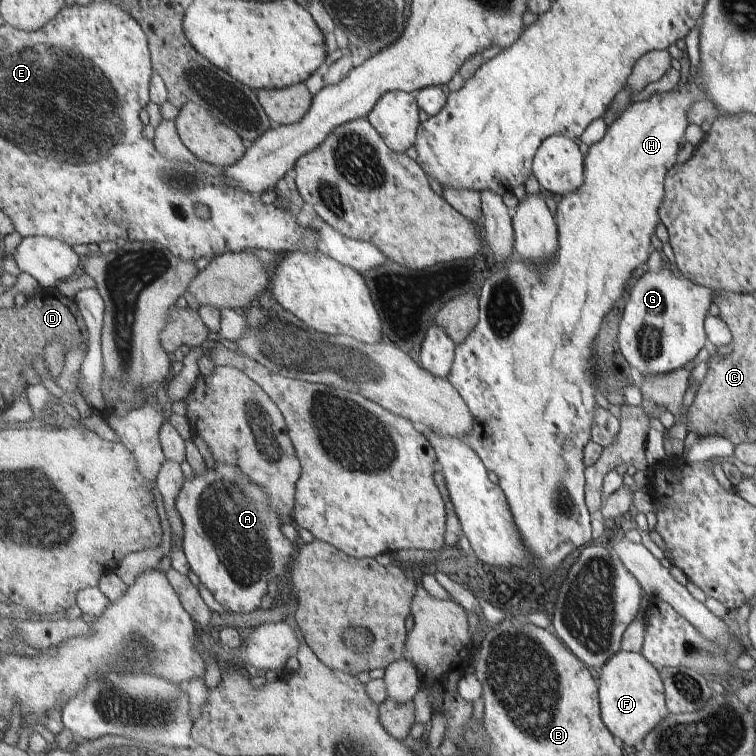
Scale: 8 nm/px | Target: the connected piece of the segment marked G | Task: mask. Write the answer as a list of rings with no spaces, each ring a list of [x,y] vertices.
[[[663,267],[658,271],[649,270],[635,283],[626,297],[626,305],[622,320],[619,322],[618,341],[624,358],[630,362],[634,378],[639,381],[647,375],[660,375],[671,372],[687,364],[705,344],[703,334],[703,318],[708,315],[709,304],[713,302],[713,294],[718,290],[695,286],[690,280],[675,278]]]

